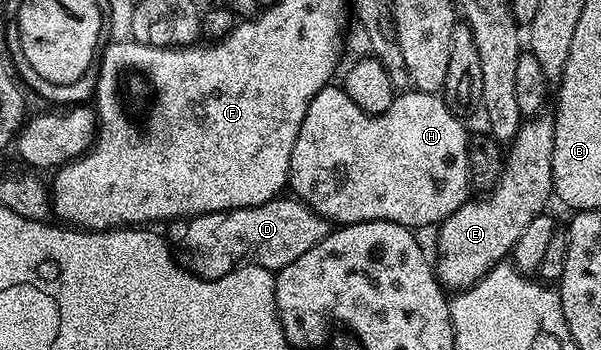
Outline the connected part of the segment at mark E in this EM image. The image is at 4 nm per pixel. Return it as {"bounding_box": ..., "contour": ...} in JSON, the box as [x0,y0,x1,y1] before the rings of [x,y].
{"bounding_box":[435,115,555,291],"contour":[[[538,115],[532,119],[526,120],[517,134],[514,135],[513,140],[508,142],[507,152],[503,157],[503,168],[501,170],[501,180],[497,182],[494,189],[487,195],[478,196],[476,199],[467,199],[463,204],[459,206],[445,221],[441,222],[437,230],[437,250],[435,252],[435,272],[437,274],[438,281],[442,286],[449,291],[464,291],[469,288],[470,285],[474,285],[483,275],[487,275],[487,271],[491,271],[493,266],[504,262],[506,258],[512,254],[515,243],[519,239],[519,235],[523,235],[523,231],[527,227],[527,223],[531,223],[531,219],[535,219],[541,213],[546,212],[549,197],[554,196],[553,192],[553,140],[555,139],[555,131],[553,130],[553,118],[549,115]]]}

